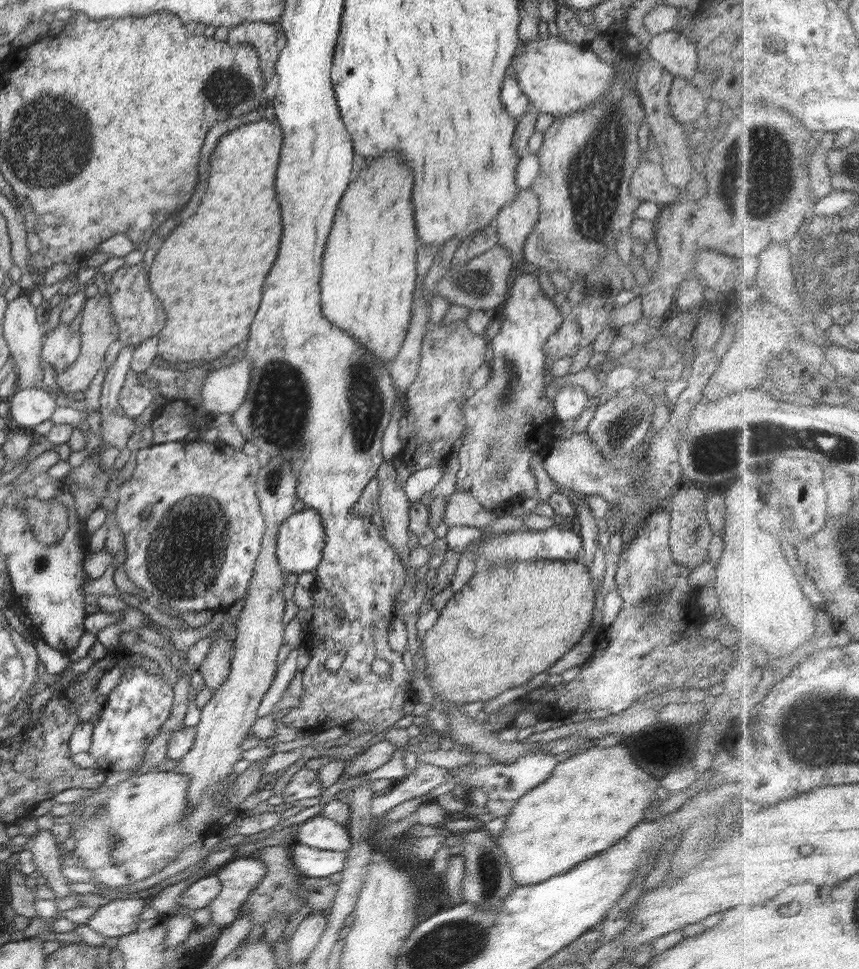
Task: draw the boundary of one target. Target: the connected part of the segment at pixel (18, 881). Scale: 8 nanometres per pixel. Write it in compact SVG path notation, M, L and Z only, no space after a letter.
M16 866L10 867L8 878L8 890L11 893L11 907L16 915L26 916L30 919L37 916L35 910L34 892L29 884L25 884L27 876L23 874Z

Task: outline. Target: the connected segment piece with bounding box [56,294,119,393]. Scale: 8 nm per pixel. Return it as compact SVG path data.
M92 296L82 310L81 333L81 353L78 358L66 368L66 370L56 375L56 384L64 392L87 392L92 379L102 366L104 367L104 356L110 344L119 341L119 329L114 318L111 316L111 301L108 296Z

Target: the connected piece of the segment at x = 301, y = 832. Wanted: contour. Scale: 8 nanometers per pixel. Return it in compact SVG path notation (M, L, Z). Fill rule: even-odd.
M320 814L295 828L294 840L318 850L347 852L352 840L346 827Z

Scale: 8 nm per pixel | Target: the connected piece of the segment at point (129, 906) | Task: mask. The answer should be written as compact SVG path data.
M142 898L112 900L109 904L102 906L98 911L94 912L86 924L92 930L95 930L98 934L102 934L105 937L127 935L137 929L137 926L141 922L140 914L142 914L144 907L147 905L148 899L144 900Z

